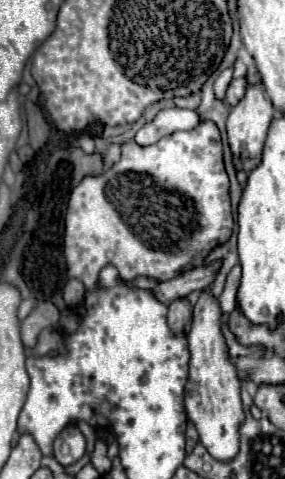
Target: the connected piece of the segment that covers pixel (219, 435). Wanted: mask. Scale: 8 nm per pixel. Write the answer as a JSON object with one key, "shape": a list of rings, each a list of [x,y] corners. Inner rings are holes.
{"shape":[[[200,294],[198,304],[194,306],[192,326],[188,330],[188,382],[184,388],[184,408],[188,418],[194,422],[200,442],[216,460],[232,460],[238,452],[238,426],[244,420],[242,402],[240,402],[240,380],[236,378],[236,370],[230,364],[230,356],[226,354],[226,344],[220,332],[220,308],[218,300]]]}

